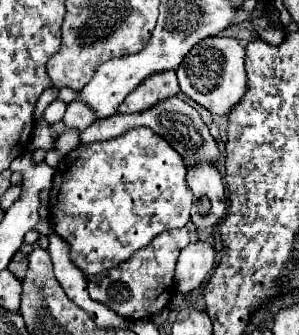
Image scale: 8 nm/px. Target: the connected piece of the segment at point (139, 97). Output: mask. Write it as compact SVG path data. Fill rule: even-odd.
M164 71L164 75L152 75L148 83L140 83L140 87L136 87L136 91L132 91L128 99L124 99L124 103L120 105L120 113L148 111L162 99L176 97L178 93L180 93L180 85L176 71Z

